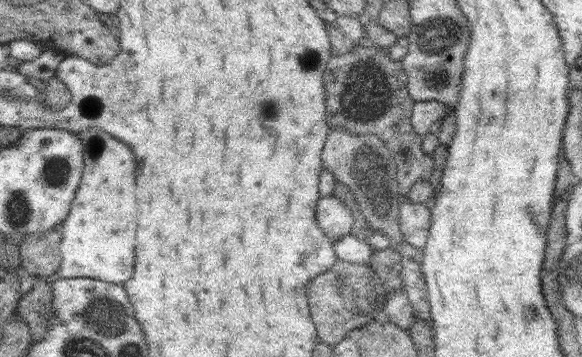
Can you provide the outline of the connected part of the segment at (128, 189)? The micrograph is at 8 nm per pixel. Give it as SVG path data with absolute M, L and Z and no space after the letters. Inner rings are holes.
M99 128L77 132L83 146L83 176L75 190L69 216L59 224L61 266L53 276L41 280L55 282L67 278L91 278L123 286L133 272L133 238L135 238L135 160L131 150L107 136Z

